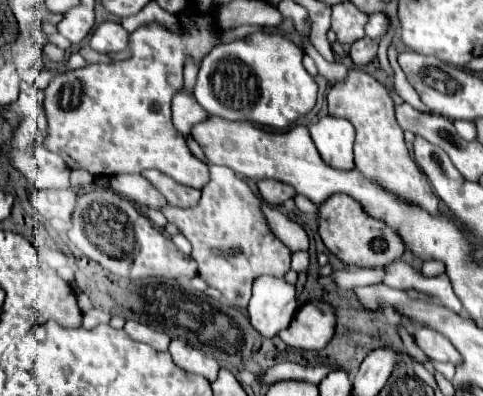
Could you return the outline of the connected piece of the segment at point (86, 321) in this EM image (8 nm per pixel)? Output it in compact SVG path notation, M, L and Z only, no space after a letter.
M89 309L89 311L83 313L81 327L83 327L83 329L93 329L93 327L97 327L97 325L101 325L101 323L109 323L109 319L111 319L109 313L105 313L105 311L101 311L101 309Z

